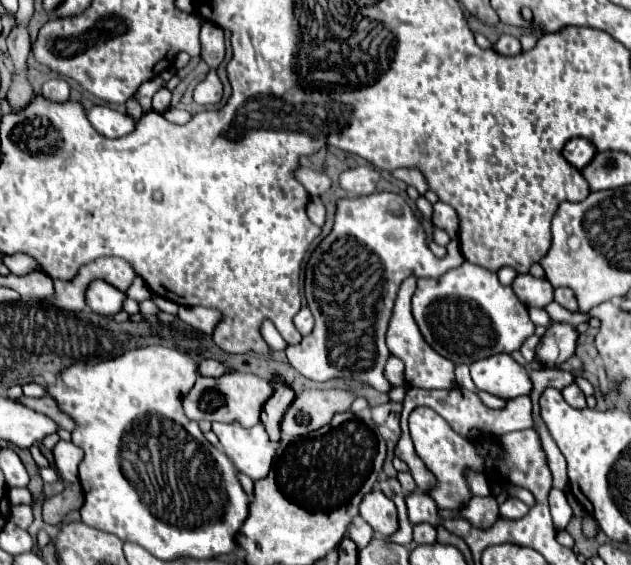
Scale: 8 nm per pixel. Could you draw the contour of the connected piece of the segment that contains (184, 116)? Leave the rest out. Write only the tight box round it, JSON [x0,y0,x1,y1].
[162,109,190,125]

